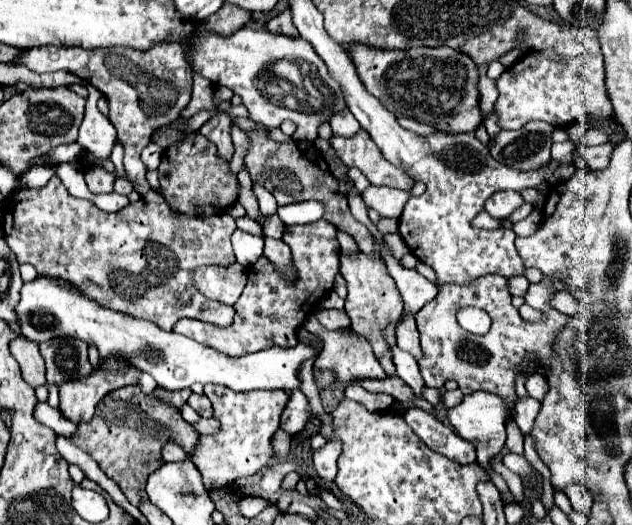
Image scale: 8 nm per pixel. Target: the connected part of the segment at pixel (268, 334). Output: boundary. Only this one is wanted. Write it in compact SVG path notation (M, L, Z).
M320 219L316 223L308 225L290 225L284 231L284 243L290 245L294 265L298 269L298 281L288 283L284 281L270 261L264 257L252 265L250 275L242 297L234 305L234 323L230 327L216 327L210 323L194 321L194 319L182 319L174 325L174 331L180 335L186 335L198 343L210 345L212 349L242 357L248 353L256 353L262 349L273 346L292 348L297 344L288 344L290 339L296 341L296 331L304 323L304 319L310 316L320 301L324 299L334 285L334 277L338 273L338 239L336 239L336 227L328 221Z

